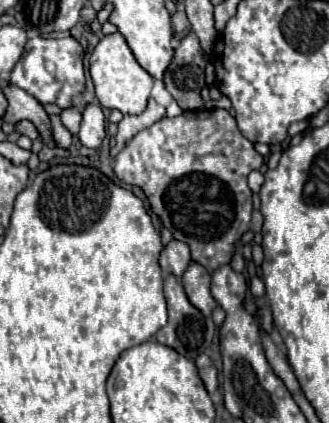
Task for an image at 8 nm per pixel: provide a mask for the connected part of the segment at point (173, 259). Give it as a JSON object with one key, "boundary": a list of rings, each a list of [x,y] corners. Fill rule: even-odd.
{"boundary":[[[170,241],[162,253],[160,253],[160,267],[166,273],[172,273],[176,277],[182,277],[182,273],[186,271],[186,267],[190,265],[192,257],[190,257],[190,249],[184,241]]]}

